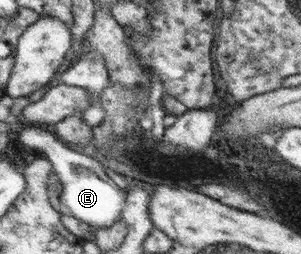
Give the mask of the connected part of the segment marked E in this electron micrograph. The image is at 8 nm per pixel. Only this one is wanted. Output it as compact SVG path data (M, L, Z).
M37 124L23 125L19 129L19 140L29 146L42 150L45 158L51 161L55 174L61 182L59 201L62 208L73 217L89 223L91 230L109 227L122 219L122 210L127 202L127 195L105 172L104 165L91 156L83 155L57 140L51 131L37 127Z

